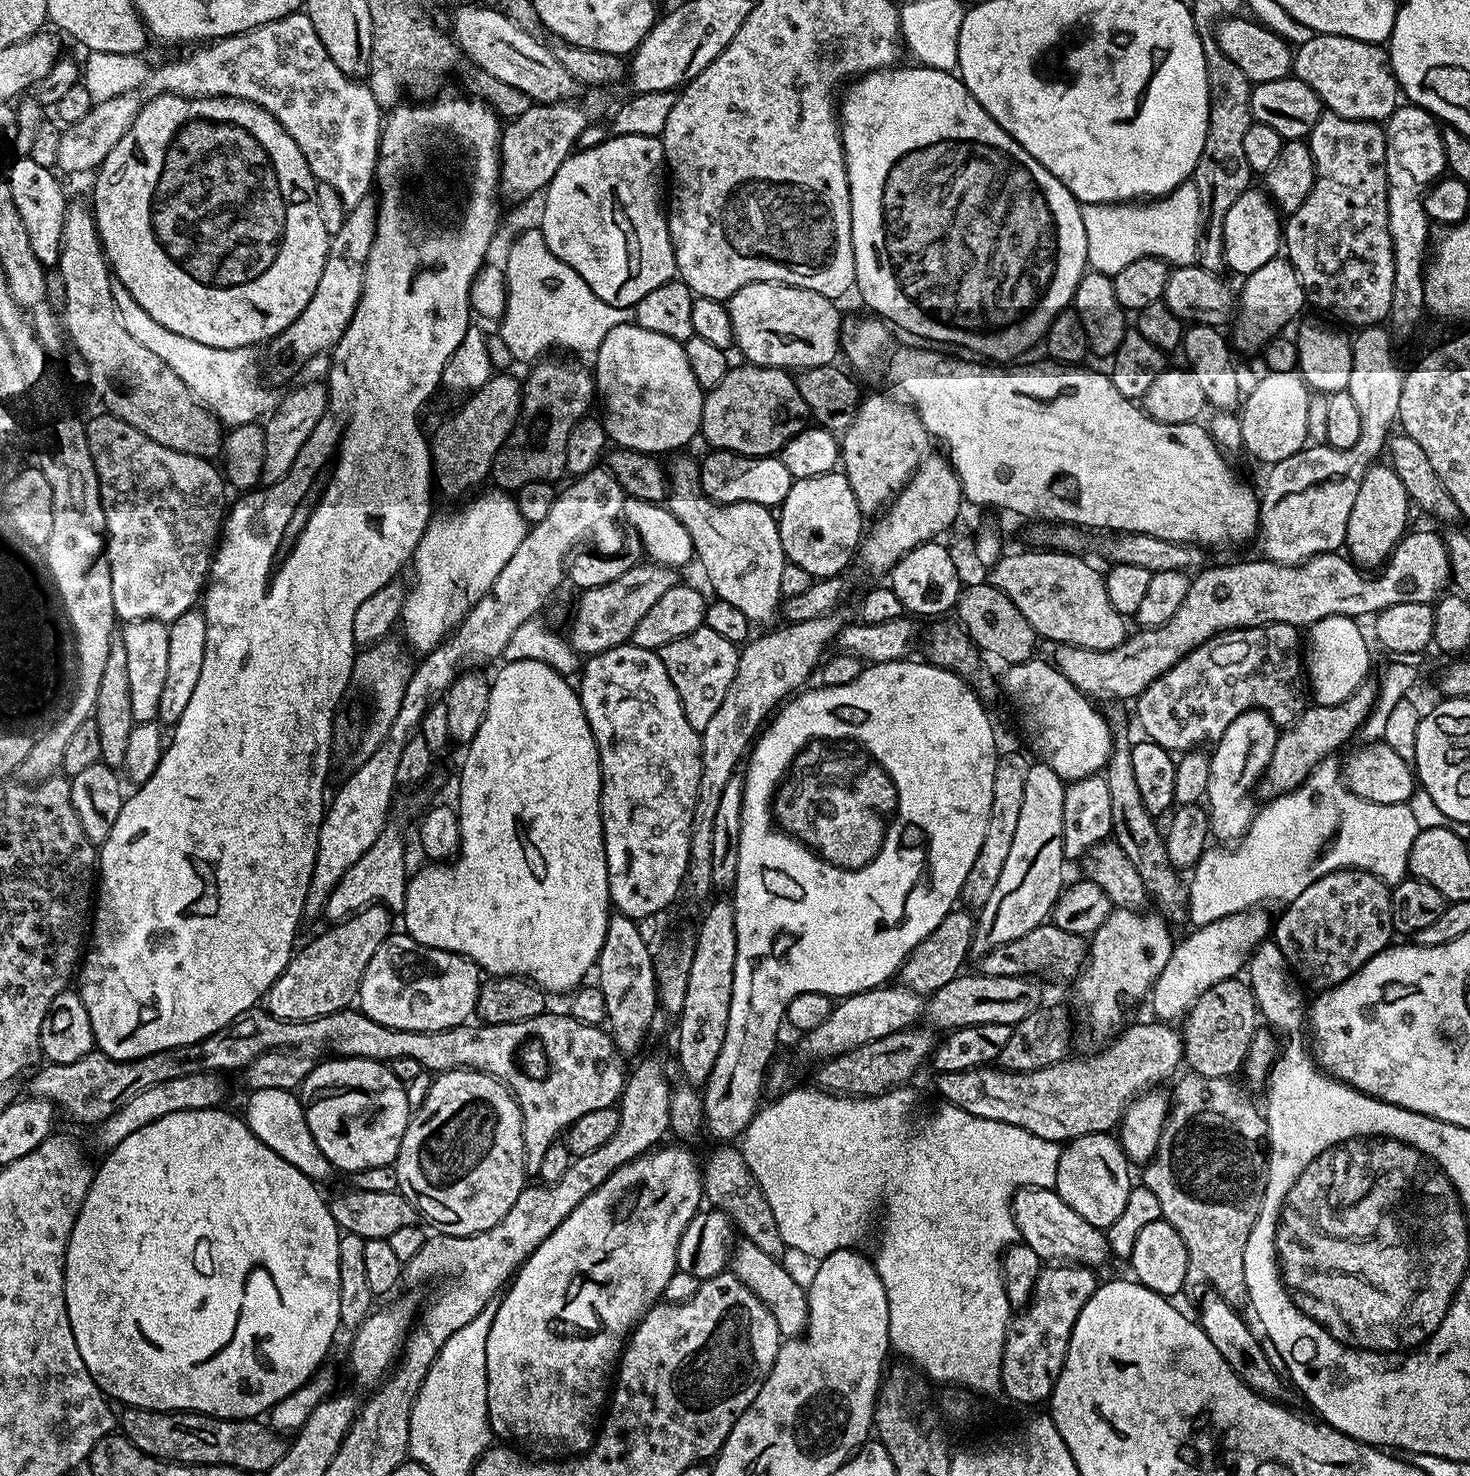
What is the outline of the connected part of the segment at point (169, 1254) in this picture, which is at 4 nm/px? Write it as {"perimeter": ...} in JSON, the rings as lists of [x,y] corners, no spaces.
{"perimeter":[[[207,1108],[207,1109],[206,1109],[206,1110],[182,1110],[182,1111],[181,1111],[181,1112],[179,1112],[179,1113],[178,1113],[178,1114],[166,1114],[166,1118],[158,1118],[158,1122],[150,1122],[150,1126],[142,1126],[142,1130],[138,1130],[138,1131],[137,1131],[137,1132],[135,1132],[135,1133],[134,1133],[134,1134],[130,1134],[130,1138],[126,1138],[126,1139],[125,1139],[125,1140],[123,1140],[123,1141],[122,1141],[122,1143],[120,1143],[120,1145],[118,1145],[118,1146],[117,1146],[117,1147],[116,1147],[116,1148],[114,1148],[114,1149],[111,1149],[111,1151],[109,1151],[109,1152],[108,1152],[108,1153],[107,1153],[107,1155],[105,1155],[105,1156],[108,1156],[108,1157],[106,1157],[106,1158],[105,1158],[105,1160],[104,1160],[104,1161],[102,1161],[102,1162],[101,1162],[101,1164],[100,1164],[100,1168],[99,1168],[99,1164],[98,1164],[98,1167],[97,1167],[97,1168],[96,1168],[96,1169],[95,1169],[95,1172],[94,1172],[94,1175],[93,1175],[93,1177],[92,1177],[92,1185],[91,1185],[91,1186],[90,1186],[90,1190],[89,1190],[89,1191],[88,1191],[88,1193],[87,1193],[87,1194],[86,1194],[86,1198],[85,1198],[85,1199],[84,1199],[84,1201],[83,1201],[83,1202],[82,1202],[82,1210],[81,1210],[81,1211],[80,1211],[80,1213],[79,1213],[79,1214],[78,1214],[78,1218],[77,1218],[77,1219],[76,1219],[76,1221],[75,1221],[75,1222],[74,1222],[74,1230],[73,1230],[73,1231],[72,1231],[72,1233],[71,1233],[71,1234],[70,1234],[70,1242],[69,1242],[69,1243],[68,1243],[68,1249],[67,1249],[67,1250],[66,1250],[66,1258],[65,1258],[65,1259],[64,1259],[64,1293],[65,1293],[65,1294],[66,1294],[66,1310],[67,1310],[67,1311],[68,1311],[68,1317],[69,1317],[69,1318],[70,1318],[70,1326],[71,1326],[71,1327],[72,1327],[72,1329],[73,1329],[73,1330],[74,1330],[74,1342],[78,1342],[78,1354],[82,1354],[82,1362],[86,1362],[86,1370],[90,1370],[90,1378],[94,1378],[94,1382],[95,1382],[95,1383],[96,1383],[96,1385],[97,1385],[97,1386],[99,1386],[99,1387],[100,1387],[100,1391],[101,1391],[101,1392],[103,1392],[103,1393],[104,1393],[104,1395],[105,1395],[105,1396],[107,1396],[107,1397],[109,1397],[109,1398],[111,1398],[111,1399],[112,1399],[112,1400],[113,1400],[113,1401],[116,1401],[116,1400],[121,1400],[121,1402],[122,1402],[122,1403],[121,1403],[121,1405],[124,1405],[124,1406],[127,1406],[127,1407],[129,1407],[129,1408],[138,1408],[138,1409],[141,1409],[141,1410],[151,1410],[151,1411],[154,1411],[154,1412],[186,1412],[186,1411],[189,1411],[189,1412],[200,1412],[200,1413],[202,1413],[202,1414],[203,1414],[203,1416],[216,1416],[216,1417],[218,1417],[218,1418],[219,1418],[219,1420],[250,1420],[250,1419],[253,1419],[253,1418],[260,1418],[260,1417],[263,1417],[263,1416],[264,1416],[264,1415],[265,1415],[265,1414],[268,1414],[268,1413],[269,1413],[269,1412],[270,1412],[270,1411],[271,1411],[271,1409],[272,1409],[272,1408],[273,1408],[273,1406],[275,1406],[275,1404],[276,1404],[276,1403],[278,1403],[278,1402],[281,1402],[281,1400],[283,1400],[283,1399],[285,1399],[285,1398],[286,1398],[286,1397],[287,1397],[287,1396],[288,1396],[288,1395],[290,1395],[290,1394],[293,1394],[293,1393],[294,1393],[294,1392],[295,1392],[295,1391],[296,1391],[296,1390],[298,1390],[298,1389],[299,1389],[299,1388],[300,1388],[300,1387],[301,1387],[301,1386],[302,1386],[302,1385],[303,1385],[303,1384],[305,1384],[305,1383],[307,1383],[307,1381],[308,1381],[308,1380],[309,1380],[309,1379],[311,1379],[311,1377],[312,1377],[312,1376],[313,1376],[313,1375],[315,1375],[315,1373],[316,1373],[316,1372],[317,1372],[317,1371],[319,1371],[319,1370],[320,1370],[320,1369],[321,1369],[321,1367],[322,1367],[322,1365],[323,1365],[323,1364],[324,1364],[324,1363],[325,1363],[325,1361],[327,1361],[327,1360],[324,1360],[324,1359],[326,1359],[326,1358],[327,1358],[327,1356],[328,1356],[328,1351],[330,1351],[330,1350],[331,1350],[331,1348],[332,1348],[332,1343],[334,1343],[334,1342],[335,1342],[335,1340],[336,1340],[336,1332],[337,1332],[337,1333],[339,1333],[339,1332],[340,1332],[340,1331],[341,1331],[341,1326],[340,1326],[340,1314],[339,1314],[339,1312],[338,1312],[338,1300],[339,1300],[339,1298],[340,1298],[340,1282],[339,1282],[339,1280],[338,1280],[338,1246],[337,1246],[337,1245],[336,1245],[336,1241],[337,1241],[337,1240],[339,1240],[339,1239],[340,1239],[340,1237],[341,1237],[341,1235],[342,1235],[342,1232],[341,1232],[341,1229],[339,1229],[339,1228],[337,1228],[337,1227],[336,1227],[336,1223],[335,1223],[335,1222],[334,1222],[334,1218],[333,1218],[333,1217],[332,1217],[332,1210],[331,1210],[331,1207],[330,1207],[330,1204],[329,1204],[329,1201],[328,1201],[328,1200],[327,1200],[327,1199],[325,1199],[325,1200],[323,1200],[323,1198],[322,1198],[322,1197],[320,1197],[320,1192],[319,1192],[319,1190],[318,1190],[318,1189],[316,1189],[316,1188],[319,1188],[319,1187],[317,1187],[317,1185],[316,1185],[316,1184],[315,1184],[315,1183],[314,1183],[314,1182],[313,1182],[313,1180],[311,1180],[311,1178],[309,1178],[309,1177],[307,1177],[307,1176],[306,1176],[306,1174],[302,1174],[302,1172],[301,1172],[301,1170],[296,1170],[296,1169],[295,1169],[295,1168],[294,1168],[294,1166],[292,1166],[292,1165],[291,1165],[291,1164],[289,1164],[289,1162],[286,1162],[286,1161],[284,1161],[284,1160],[283,1160],[283,1159],[282,1159],[282,1158],[280,1158],[280,1157],[279,1157],[279,1156],[278,1156],[278,1154],[276,1154],[276,1153],[275,1153],[275,1152],[274,1152],[274,1150],[270,1150],[270,1148],[269,1148],[269,1147],[268,1147],[268,1146],[266,1146],[266,1145],[264,1145],[264,1144],[263,1144],[263,1143],[262,1143],[262,1142],[260,1142],[260,1141],[259,1141],[259,1140],[258,1140],[258,1138],[257,1138],[257,1137],[256,1137],[256,1136],[255,1136],[255,1135],[254,1135],[254,1133],[252,1133],[252,1132],[250,1132],[250,1131],[247,1131],[247,1130],[246,1130],[246,1128],[245,1128],[245,1125],[244,1125],[244,1124],[243,1124],[243,1123],[240,1123],[240,1122],[238,1122],[238,1116],[237,1116],[237,1113],[236,1113],[236,1116],[235,1116],[235,1114],[234,1114],[234,1113],[232,1113],[232,1112],[224,1112],[224,1113],[223,1113],[223,1112],[224,1112],[224,1111],[221,1111],[221,1109],[220,1109],[220,1108]]]}

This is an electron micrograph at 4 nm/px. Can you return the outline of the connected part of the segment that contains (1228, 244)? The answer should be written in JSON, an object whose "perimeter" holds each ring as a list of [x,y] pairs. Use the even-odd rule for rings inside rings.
{"perimeter":[[[1249,187],[1226,210],[1224,223],[1224,262],[1227,271],[1237,272],[1240,278],[1249,276],[1258,266],[1266,266],[1282,248],[1282,216],[1275,204],[1268,198],[1267,192],[1259,187]]]}

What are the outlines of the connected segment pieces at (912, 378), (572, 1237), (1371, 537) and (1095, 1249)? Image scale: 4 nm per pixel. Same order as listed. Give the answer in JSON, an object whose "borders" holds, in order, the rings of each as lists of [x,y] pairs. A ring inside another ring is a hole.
{"borders":[[[[863,314],[864,316],[852,316],[843,321],[840,330],[840,346],[842,349],[842,356],[848,359],[847,367],[851,369],[853,373],[861,381],[872,380],[879,372],[884,372],[884,380],[889,384],[891,391],[895,393],[899,399],[903,400],[905,404],[911,404],[916,409],[916,413],[922,418],[922,422],[926,426],[929,437],[941,440],[942,443],[948,447],[946,451],[946,459],[951,464],[952,469],[956,471],[956,477],[960,480],[960,485],[964,490],[964,499],[970,505],[972,504],[985,504],[983,507],[988,510],[1001,510],[1005,508],[1008,512],[1017,512],[1020,516],[1033,516],[1033,521],[1036,522],[1055,522],[1058,524],[1074,524],[1079,526],[1081,529],[1089,530],[1088,528],[1109,528],[1109,533],[1119,534],[1122,532],[1137,532],[1138,534],[1150,534],[1154,538],[1162,538],[1163,540],[1169,540],[1170,542],[1178,542],[1179,544],[1190,544],[1193,546],[1199,546],[1201,549],[1207,550],[1207,548],[1228,548],[1231,544],[1244,544],[1248,539],[1257,535],[1260,527],[1260,501],[1257,493],[1252,493],[1252,488],[1248,484],[1243,484],[1242,481],[1236,477],[1234,469],[1228,465],[1229,457],[1225,455],[1219,445],[1216,444],[1214,438],[1211,436],[1209,429],[1205,427],[1203,423],[1193,422],[1191,424],[1167,424],[1166,422],[1158,422],[1154,418],[1147,416],[1143,410],[1143,407],[1139,403],[1127,400],[1121,392],[1118,390],[1118,386],[1114,386],[1111,375],[1107,371],[1104,372],[1091,372],[1088,366],[1065,366],[1055,362],[1043,362],[1044,364],[1036,364],[1033,368],[1016,368],[1020,366],[988,366],[992,368],[983,368],[980,364],[967,364],[964,360],[951,360],[948,356],[943,356],[940,352],[931,352],[931,347],[920,346],[924,348],[896,348],[892,352],[892,336],[889,325],[885,321],[877,318],[872,314]]],[[[676,1146],[680,1148],[657,1147],[647,1151],[635,1160],[622,1165],[614,1170],[598,1190],[591,1192],[581,1204],[571,1212],[542,1242],[537,1246],[528,1259],[520,1265],[519,1272],[507,1285],[502,1299],[496,1304],[496,1317],[494,1326],[490,1326],[490,1338],[486,1338],[486,1406],[488,1407],[488,1426],[493,1433],[501,1436],[501,1441],[515,1442],[517,1445],[529,1444],[532,1448],[545,1448],[548,1452],[564,1452],[560,1454],[584,1454],[596,1441],[598,1425],[602,1420],[602,1413],[606,1408],[606,1401],[610,1396],[610,1385],[614,1380],[614,1369],[624,1351],[628,1337],[632,1335],[633,1328],[644,1319],[645,1314],[651,1310],[653,1304],[663,1297],[666,1290],[666,1282],[678,1271],[676,1255],[678,1254],[678,1242],[680,1236],[686,1230],[686,1226],[701,1211],[702,1197],[704,1194],[704,1182],[702,1179],[702,1164],[691,1152],[691,1147]]],[[[1373,462],[1362,478],[1362,486],[1358,486],[1358,494],[1354,498],[1354,506],[1350,509],[1350,522],[1346,522],[1346,538],[1344,548],[1353,564],[1361,569],[1379,569],[1391,556],[1397,542],[1409,531],[1408,508],[1410,501],[1406,487],[1391,463]]],[[[1021,1188],[1012,1198],[1012,1213],[1016,1219],[1019,1239],[1044,1262],[1083,1264],[1100,1270],[1110,1260],[1107,1235],[1101,1229],[1090,1226],[1082,1214],[1070,1210],[1066,1202],[1050,1188]]]]}

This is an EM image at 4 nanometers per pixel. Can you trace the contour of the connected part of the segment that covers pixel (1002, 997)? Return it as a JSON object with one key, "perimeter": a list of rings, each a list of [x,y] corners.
{"perimeter":[[[975,975],[955,976],[953,980],[946,982],[946,986],[942,986],[942,990],[927,997],[923,1015],[926,1020],[928,1016],[929,1022],[927,1021],[927,1023],[933,1029],[951,1030],[979,1024],[1011,1024],[1015,1026],[1018,1022],[1022,1022],[1022,1018],[1026,1018],[1031,1012],[1037,1011],[1041,1007],[1040,988],[1036,985],[1039,983],[1035,979],[1027,976],[1002,978],[1001,976]]]}

